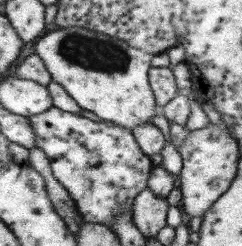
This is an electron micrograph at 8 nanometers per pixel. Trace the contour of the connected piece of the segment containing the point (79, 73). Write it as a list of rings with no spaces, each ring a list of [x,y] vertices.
[[[59,27],[59,30],[43,33],[33,43],[52,80],[64,87],[81,109],[91,111],[103,121],[133,130],[152,124],[155,108],[162,112],[150,83],[153,54],[87,28]]]

